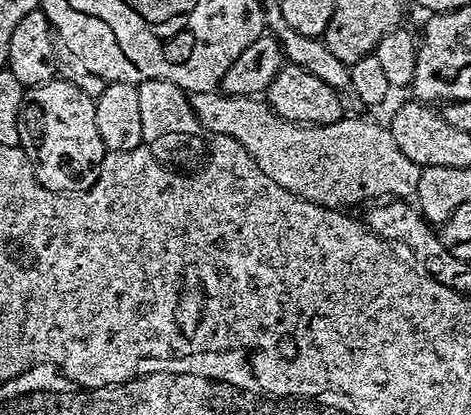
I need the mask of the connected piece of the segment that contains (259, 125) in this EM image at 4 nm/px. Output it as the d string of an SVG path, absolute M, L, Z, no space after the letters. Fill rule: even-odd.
M214 89L196 92L191 108L202 128L205 126L213 135L230 135L241 143L259 169L295 197L334 209L361 198L377 201L382 197L405 197L422 173L422 168L391 146L382 128L380 131L346 117L324 125L298 125L277 118L268 102L259 100L248 95L224 95Z

